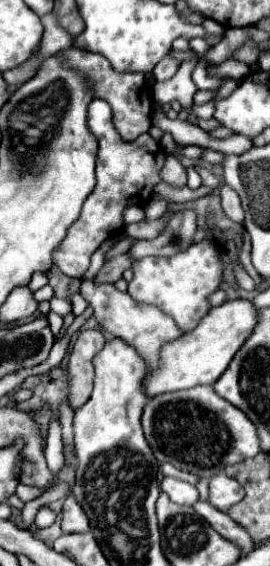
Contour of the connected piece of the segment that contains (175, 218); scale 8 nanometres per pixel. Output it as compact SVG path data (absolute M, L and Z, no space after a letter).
M193 210L171 212L163 232L149 240L135 240L129 248L129 256L139 260L143 256L173 256L185 252L193 244L193 236L197 232L197 214Z

